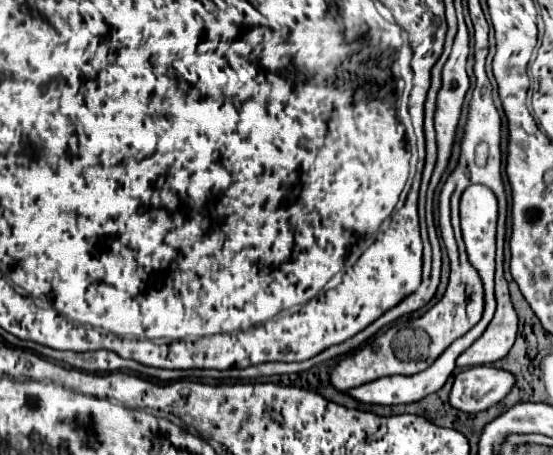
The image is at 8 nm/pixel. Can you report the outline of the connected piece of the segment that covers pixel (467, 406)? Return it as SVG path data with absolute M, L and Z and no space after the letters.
M489 365L471 367L455 377L449 403L465 413L479 413L501 403L515 387L515 375Z

